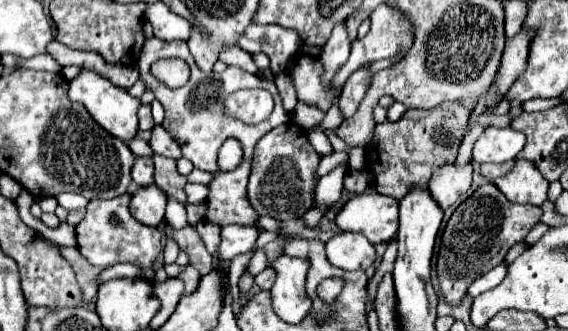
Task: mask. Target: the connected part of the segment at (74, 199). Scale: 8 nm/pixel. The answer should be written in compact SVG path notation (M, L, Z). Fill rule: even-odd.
M60 193L60 195L56 195L56 201L60 207L64 207L68 211L70 209L84 209L88 205L88 201L78 193Z

